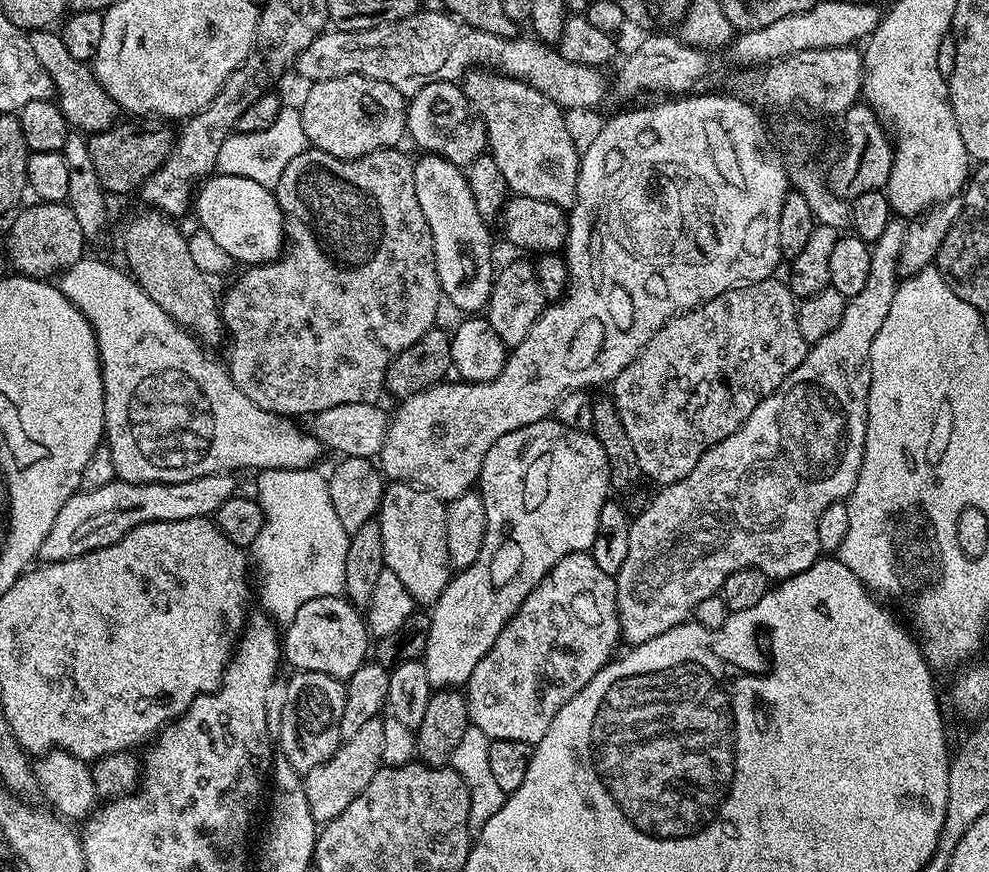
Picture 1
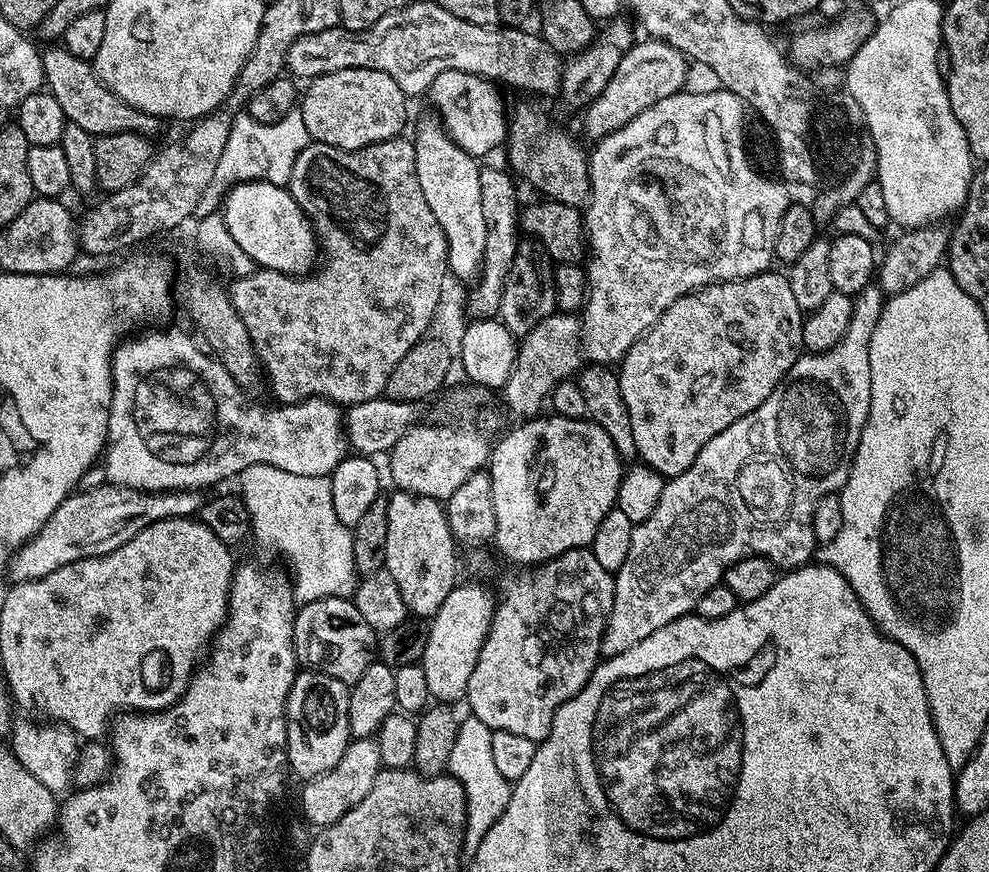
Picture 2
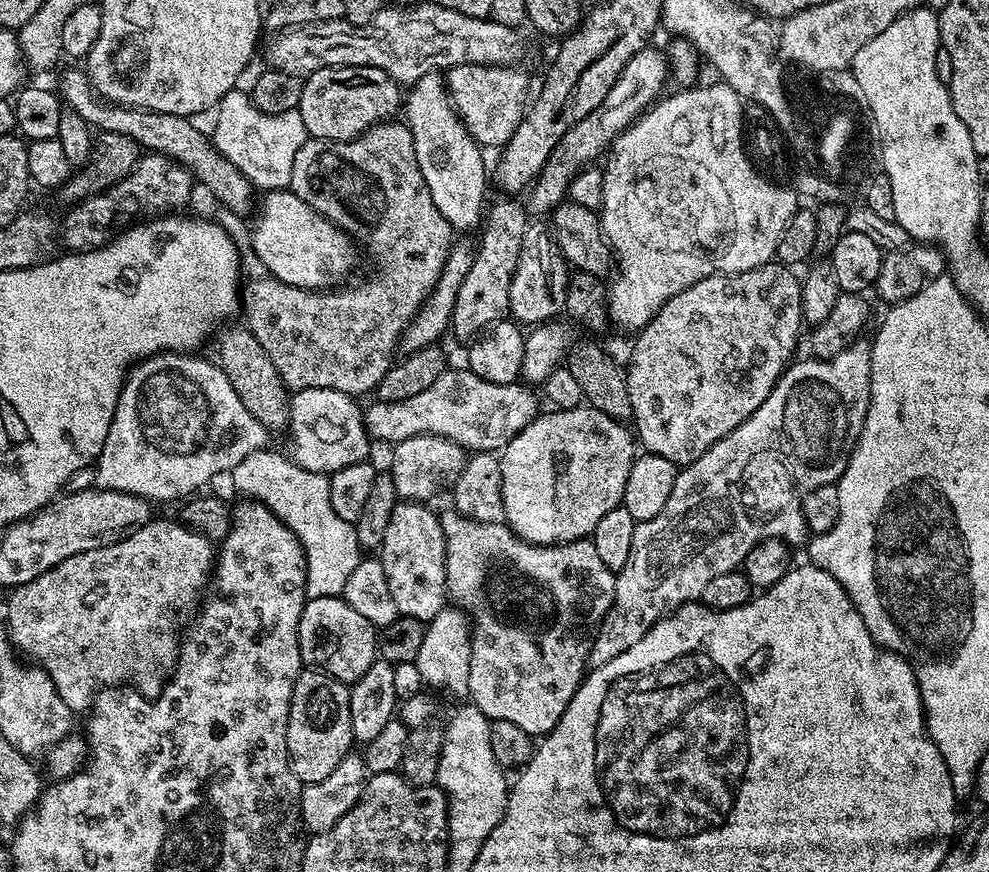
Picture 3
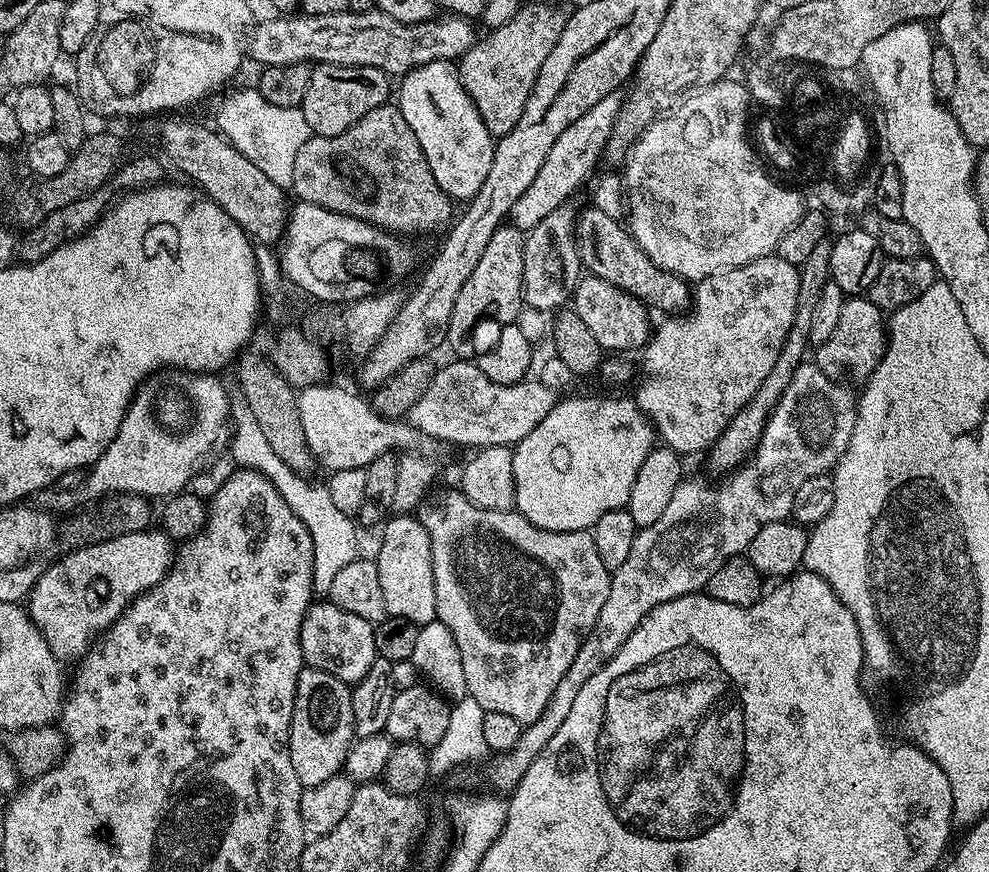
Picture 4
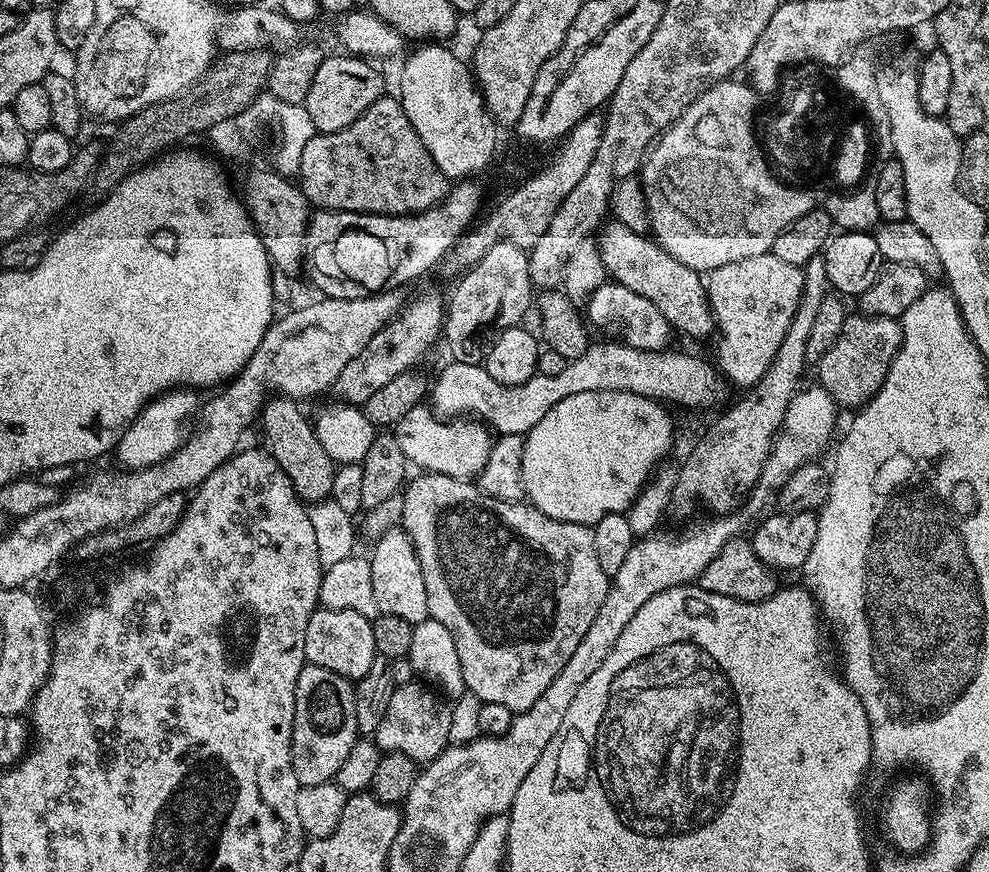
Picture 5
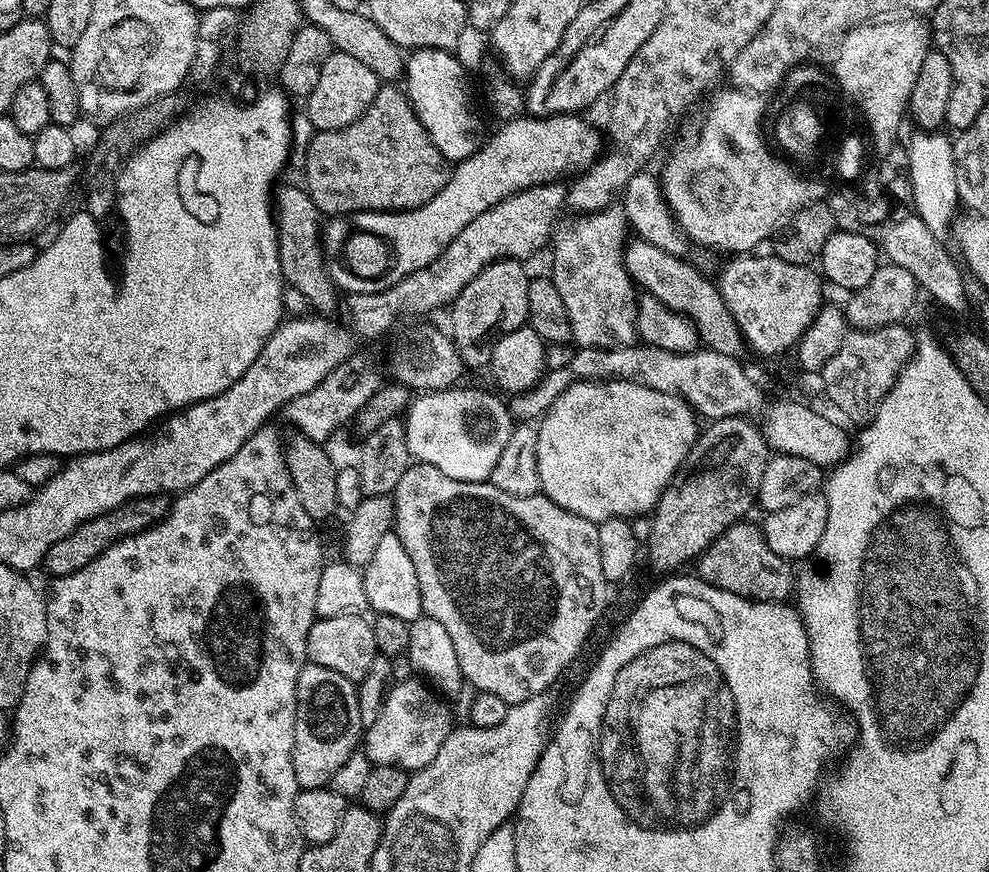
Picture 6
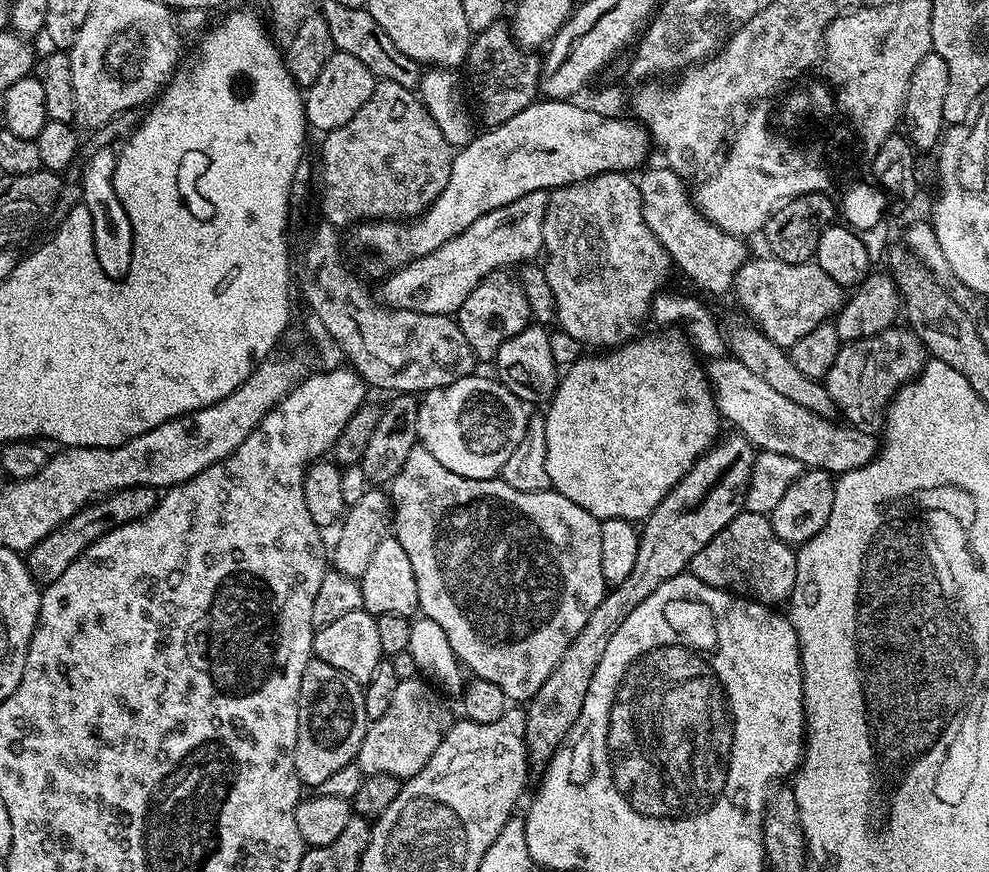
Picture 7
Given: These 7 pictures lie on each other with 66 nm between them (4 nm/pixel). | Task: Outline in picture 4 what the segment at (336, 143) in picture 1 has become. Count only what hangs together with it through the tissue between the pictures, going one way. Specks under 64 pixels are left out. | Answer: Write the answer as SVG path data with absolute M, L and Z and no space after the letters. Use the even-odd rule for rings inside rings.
M316 64L310 74L310 86L306 86L306 98L302 109L309 130L318 136L337 136L354 126L378 106L389 103L389 77L380 68L370 66L346 66L345 64Z

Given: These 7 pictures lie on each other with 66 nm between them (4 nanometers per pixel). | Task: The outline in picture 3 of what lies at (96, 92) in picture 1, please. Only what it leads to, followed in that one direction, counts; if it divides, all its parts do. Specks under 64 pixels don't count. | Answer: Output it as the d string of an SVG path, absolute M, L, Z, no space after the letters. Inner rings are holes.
M68 68L60 76L58 95L67 107L73 108L83 118L88 127L97 133L113 132L126 134L141 149L157 152L182 167L188 169L197 181L208 187L208 192L220 204L225 204L232 212L244 212L248 208L248 199L254 193L254 187L246 177L228 161L214 145L213 141L203 136L195 128L193 121L186 116L155 112L149 108L129 108L122 104L113 104L98 98L96 89L88 79L87 71Z

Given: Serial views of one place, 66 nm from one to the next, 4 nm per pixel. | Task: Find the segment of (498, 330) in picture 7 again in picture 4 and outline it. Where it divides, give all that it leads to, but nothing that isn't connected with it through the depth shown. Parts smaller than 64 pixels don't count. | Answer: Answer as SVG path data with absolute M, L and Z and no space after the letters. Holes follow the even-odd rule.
M502 226L490 234L490 242L486 242L486 250L482 250L482 258L478 258L478 266L466 278L462 290L458 294L458 302L454 302L454 310L450 314L447 347L452 347L452 356L468 358L472 352L472 331L479 320L493 320L496 326L517 323L522 309L522 254L524 253L525 233L515 226Z

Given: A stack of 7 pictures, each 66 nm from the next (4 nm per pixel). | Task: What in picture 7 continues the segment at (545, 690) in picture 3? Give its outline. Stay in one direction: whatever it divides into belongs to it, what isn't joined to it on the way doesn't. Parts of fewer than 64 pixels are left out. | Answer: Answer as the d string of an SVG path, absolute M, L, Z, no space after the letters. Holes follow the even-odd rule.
M415 446L410 450L401 470L391 480L390 508L394 513L395 538L398 542L402 542L402 550L406 550L406 555L410 558L410 567L414 569L414 582L418 586L419 611L423 619L433 620L438 622L438 626L442 626L454 654L469 673L472 671L471 675L475 679L494 682L494 686L498 686L498 690L502 690L502 694L507 696L509 701L531 700L534 694L538 694L542 682L550 678L554 666L562 662L562 654L566 654L570 642L578 638L582 626L586 626L586 618L594 614L598 602L602 602L604 597L606 585L602 578L601 521L594 514L590 514L590 510L582 510L578 502L570 502L570 498L558 494L555 490L546 492L514 490L514 486L510 486L502 478L479 480L452 473L442 466L433 454L430 454L430 450L421 446Z

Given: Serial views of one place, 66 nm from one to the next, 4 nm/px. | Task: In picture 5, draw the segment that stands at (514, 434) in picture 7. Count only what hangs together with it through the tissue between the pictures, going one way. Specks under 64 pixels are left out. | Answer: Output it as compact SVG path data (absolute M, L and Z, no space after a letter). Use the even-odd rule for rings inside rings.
M420 405L393 427L392 433L400 444L406 460L421 471L440 473L456 479L471 479L484 468L494 443L489 429L479 421L458 418L445 420L435 416L427 405Z

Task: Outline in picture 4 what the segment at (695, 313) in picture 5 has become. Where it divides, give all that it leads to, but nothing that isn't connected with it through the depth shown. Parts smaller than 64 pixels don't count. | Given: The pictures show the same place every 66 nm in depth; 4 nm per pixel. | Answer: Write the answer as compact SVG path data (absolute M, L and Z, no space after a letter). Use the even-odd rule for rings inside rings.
M588 206L576 217L576 249L580 255L580 263L591 275L602 278L622 291L637 296L648 305L656 308L660 314L680 314L689 307L690 288L686 281L672 272L662 270L636 245L632 235L621 221L608 217L602 210Z

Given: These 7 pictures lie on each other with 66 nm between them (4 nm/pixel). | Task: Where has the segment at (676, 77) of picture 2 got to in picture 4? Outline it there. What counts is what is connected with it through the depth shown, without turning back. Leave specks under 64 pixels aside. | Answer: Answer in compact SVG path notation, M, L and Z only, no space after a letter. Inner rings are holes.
M619 91L608 94L559 135L558 140L550 149L550 154L546 154L546 158L542 162L542 170L538 170L538 174L534 174L534 182L527 188L526 194L522 194L522 198L518 198L518 202L514 202L510 220L515 227L527 230L538 226L538 222L542 222L542 218L546 218L546 214L554 214L554 210L565 207L571 201L568 199L588 179L587 184L593 179L592 167L598 162L601 163L604 147L610 138L610 129L614 126L614 118L618 118L621 103L622 96Z

